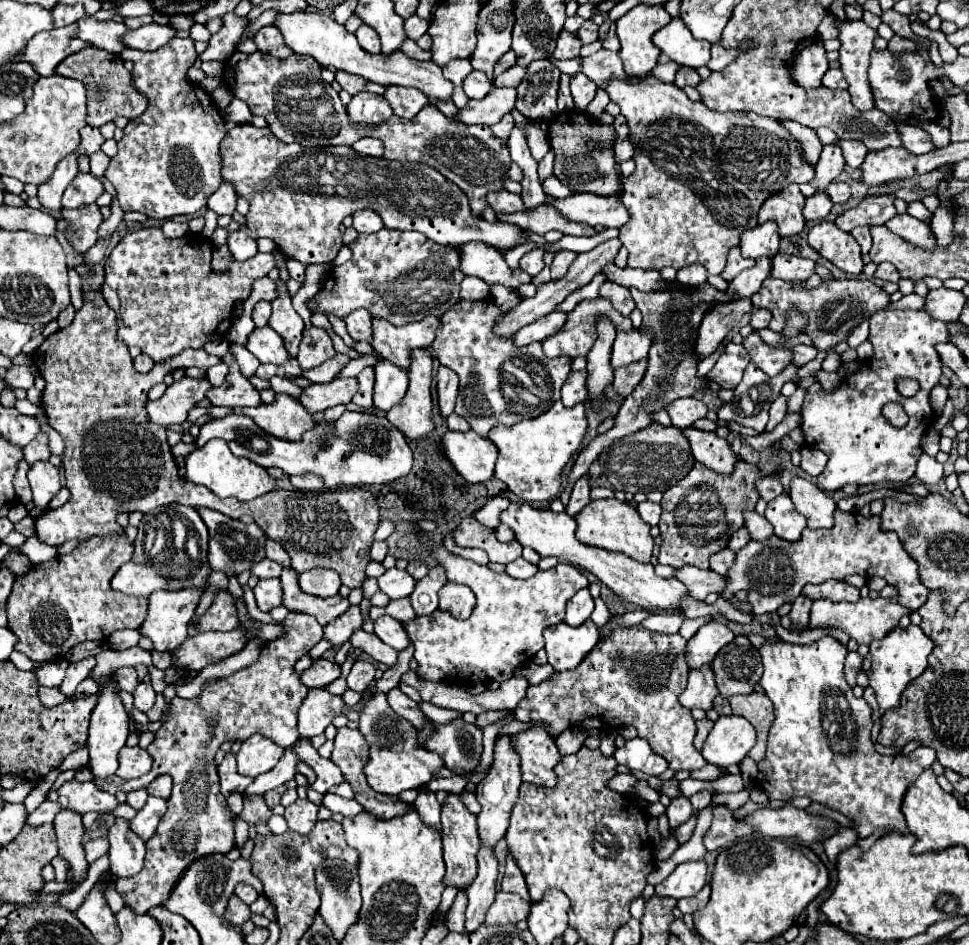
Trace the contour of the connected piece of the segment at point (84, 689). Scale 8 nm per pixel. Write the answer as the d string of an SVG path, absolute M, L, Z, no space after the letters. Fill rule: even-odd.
M87 677L85 681L81 681L81 683L79 683L79 687L77 687L77 697L93 695L95 691L99 691L99 685L97 685L97 681L95 681L93 677Z

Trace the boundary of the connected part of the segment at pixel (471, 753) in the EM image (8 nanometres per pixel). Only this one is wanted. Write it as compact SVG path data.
M463 719L447 725L435 723L435 735L425 743L425 749L435 751L445 761L445 767L455 771L457 775L463 775L465 771L473 773L473 769L479 765L479 757L483 751L481 729L467 723L465 733Z

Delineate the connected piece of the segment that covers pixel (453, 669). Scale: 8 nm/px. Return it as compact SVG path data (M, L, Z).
M425 531L409 533L397 541L399 549L407 553L429 553L437 565L445 567L447 581L469 585L477 597L475 611L467 621L459 621L443 611L435 611L427 617L403 623L413 645L415 659L419 663L419 677L445 683L485 683L505 681L513 669L527 665L535 653L543 647L543 629L561 623L565 617L565 603L583 587L589 585L587 577L569 563L559 563L549 571L539 571L535 577L521 581L509 575L489 571L475 561L453 555L443 543L435 543Z

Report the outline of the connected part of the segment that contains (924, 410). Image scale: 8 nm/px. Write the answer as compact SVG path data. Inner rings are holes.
M877 311L875 315L871 315L869 341L873 343L875 355L869 361L865 361L857 373L845 377L841 387L835 393L823 393L823 391L815 395L807 393L805 403L803 403L801 429L805 433L807 445L821 449L829 457L825 471L817 477L817 485L823 491L835 493L835 491L841 491L845 485L875 485L875 483L891 483L895 487L903 487L911 481L911 477L915 475L917 459L923 453L921 451L923 433L927 433L927 429L935 421L935 411L931 409L929 395L943 375L941 373L943 363L935 347L939 343L949 343L949 339L951 337L947 335L947 325L943 321L931 319L925 311ZM899 377L913 377L915 381L919 381L919 393L913 397L903 397L897 391ZM889 401L899 403L909 415L909 423L905 427L897 429L883 419L881 409Z

